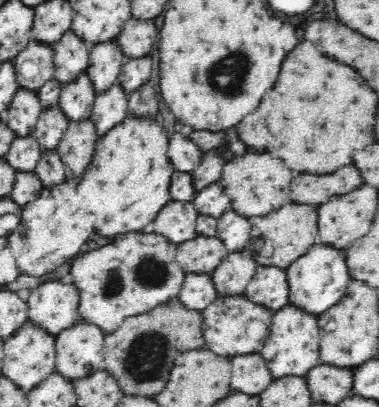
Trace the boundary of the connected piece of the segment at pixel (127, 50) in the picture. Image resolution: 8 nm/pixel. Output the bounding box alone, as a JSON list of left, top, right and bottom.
[115,18,159,60]

